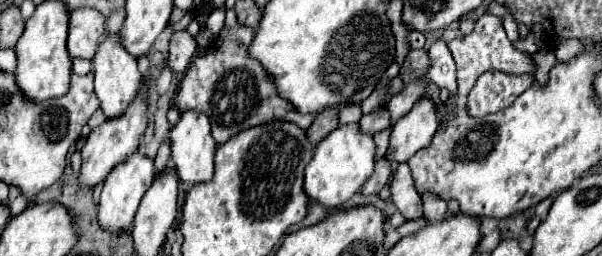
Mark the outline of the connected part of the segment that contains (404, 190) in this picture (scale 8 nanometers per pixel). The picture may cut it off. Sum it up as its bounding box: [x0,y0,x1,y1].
[390,164,422,220]

